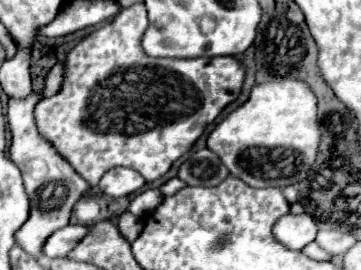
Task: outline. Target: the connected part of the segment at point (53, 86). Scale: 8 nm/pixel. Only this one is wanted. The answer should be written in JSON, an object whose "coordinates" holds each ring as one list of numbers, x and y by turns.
{"coordinates":[[56,62,56,64,48,70,48,74,44,76,44,88,42,88,44,98,54,96,54,94,60,90,60,84,62,84,62,74,64,74,64,70,62,70,62,62]]}

